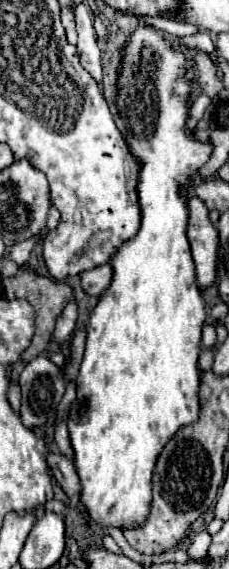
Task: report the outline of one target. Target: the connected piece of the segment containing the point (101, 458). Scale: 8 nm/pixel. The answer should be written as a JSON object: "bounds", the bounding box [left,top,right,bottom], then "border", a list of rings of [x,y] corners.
{"bounds":[69,25,211,531],"border":[[[141,25],[137,31],[133,31],[133,35],[127,39],[125,45],[125,57],[121,63],[121,77],[119,77],[119,97],[117,97],[117,121],[121,119],[121,123],[129,129],[129,133],[125,133],[125,139],[131,147],[131,153],[141,161],[141,177],[139,177],[139,203],[141,203],[141,229],[139,233],[127,241],[117,255],[111,259],[113,265],[113,281],[111,287],[105,291],[105,295],[99,299],[97,307],[93,309],[89,323],[87,323],[87,345],[85,345],[85,355],[83,355],[83,363],[79,369],[79,377],[77,377],[77,401],[71,403],[69,407],[69,439],[71,439],[71,447],[75,451],[75,471],[79,475],[81,481],[81,501],[87,513],[89,523],[99,525],[103,531],[107,531],[107,527],[117,527],[117,529],[139,529],[139,525],[143,525],[143,521],[147,519],[147,513],[151,509],[151,477],[153,477],[153,469],[155,469],[155,461],[159,457],[159,453],[163,451],[163,445],[167,445],[167,441],[171,441],[171,437],[175,437],[175,433],[183,427],[183,425],[191,425],[197,421],[199,415],[199,367],[197,367],[197,359],[201,353],[201,327],[205,323],[205,301],[201,297],[201,289],[197,285],[195,279],[195,265],[193,265],[193,257],[191,257],[191,249],[189,249],[189,241],[187,241],[187,201],[185,197],[179,195],[181,187],[185,187],[185,183],[195,177],[197,169],[205,165],[205,161],[211,155],[211,145],[209,143],[201,143],[195,139],[193,131],[185,129],[185,121],[189,115],[189,107],[187,107],[187,97],[191,93],[191,85],[189,85],[189,77],[187,77],[187,59],[179,49],[173,49],[171,43],[167,39],[163,39],[153,27]]]}

